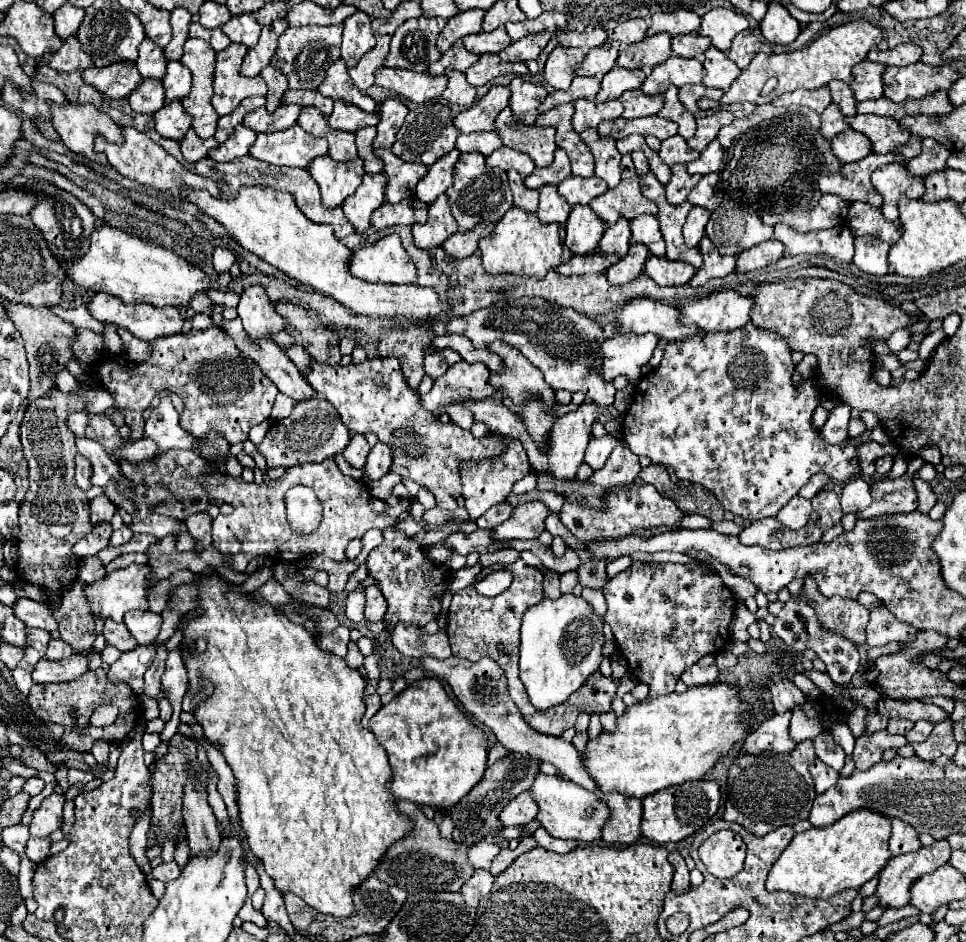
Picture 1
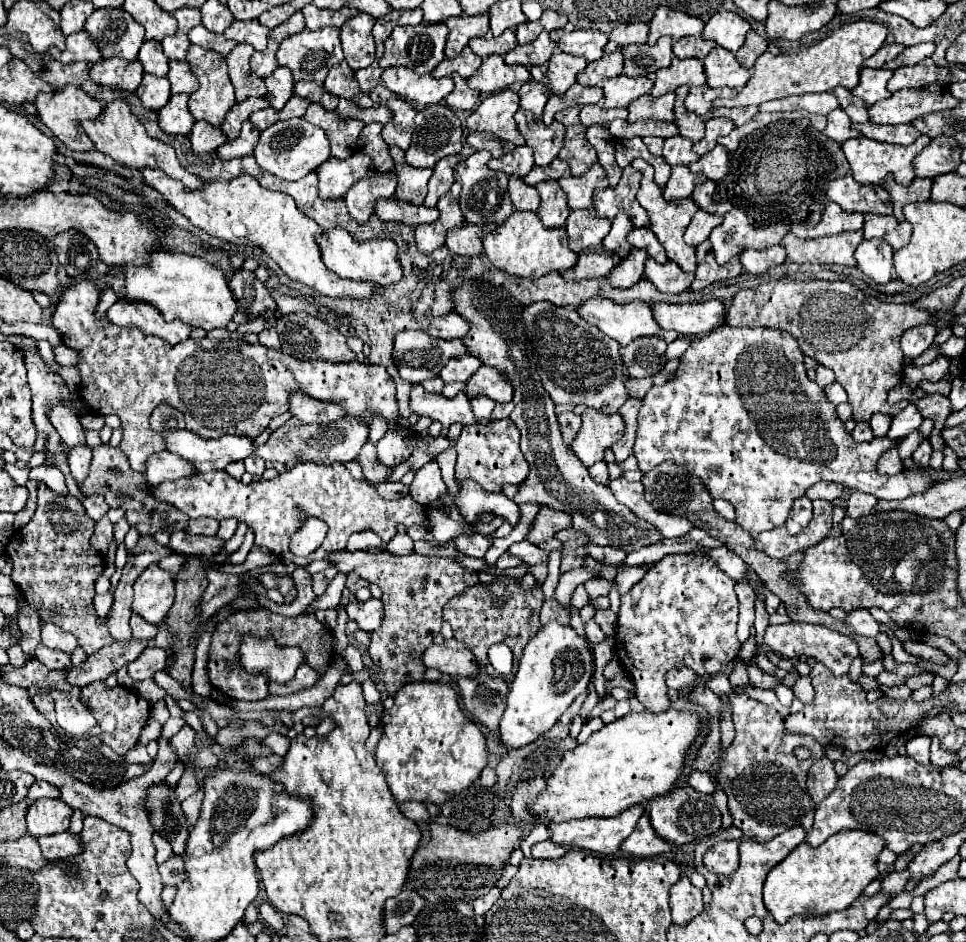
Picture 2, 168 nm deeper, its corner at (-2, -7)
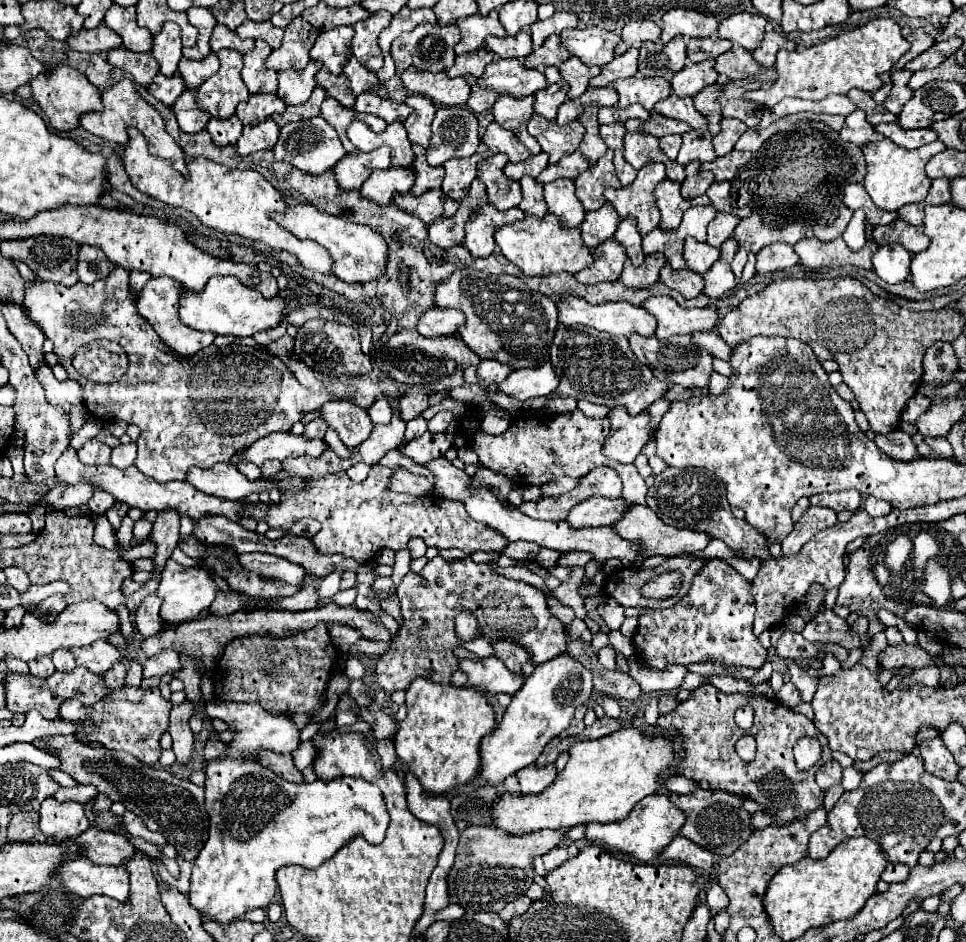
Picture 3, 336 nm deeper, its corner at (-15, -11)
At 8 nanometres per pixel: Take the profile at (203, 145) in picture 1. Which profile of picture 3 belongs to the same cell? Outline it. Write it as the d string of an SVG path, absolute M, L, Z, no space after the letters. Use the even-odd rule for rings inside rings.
M233 115L229 119L211 119L207 123L207 131L211 133L211 139L213 139L215 147L227 147L227 145L235 145L237 143L237 139L241 137L243 125Z

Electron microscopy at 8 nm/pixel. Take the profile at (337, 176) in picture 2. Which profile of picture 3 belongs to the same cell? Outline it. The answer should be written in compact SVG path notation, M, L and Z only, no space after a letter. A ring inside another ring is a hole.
M379 147L377 151L371 153L361 153L359 155L345 155L335 167L335 179L337 185L345 191L353 191L359 189L369 175L375 169L389 169L391 161L389 161L389 147Z

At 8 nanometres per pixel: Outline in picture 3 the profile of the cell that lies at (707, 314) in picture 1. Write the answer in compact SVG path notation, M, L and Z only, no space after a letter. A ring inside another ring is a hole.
M653 295L643 303L643 307L655 315L659 339L693 331L713 331L719 325L719 313L715 307L685 309L673 297Z

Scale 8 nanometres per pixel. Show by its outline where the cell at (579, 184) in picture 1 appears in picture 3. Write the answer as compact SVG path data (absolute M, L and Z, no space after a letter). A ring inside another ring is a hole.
M607 149L607 153L593 165L589 165L587 171L583 171L577 179L575 179L575 187L577 187L577 197L583 203L585 211L595 211L599 207L603 207L605 197L603 191L607 187L619 189L621 183L615 177L615 167L613 167L613 151Z

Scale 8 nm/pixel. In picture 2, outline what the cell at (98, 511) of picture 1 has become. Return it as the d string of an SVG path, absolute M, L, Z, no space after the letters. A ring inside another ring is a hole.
M92 495L92 497L86 497L86 499L82 499L82 505L84 505L84 509L86 509L86 513L90 515L90 517L94 517L94 519L98 519L98 517L102 517L102 515L106 515L108 513L108 503L100 497L100 495Z

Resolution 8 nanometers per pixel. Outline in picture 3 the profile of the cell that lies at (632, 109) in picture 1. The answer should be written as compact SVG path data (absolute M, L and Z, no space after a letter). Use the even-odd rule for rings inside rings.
M669 95L667 99L659 101L653 107L655 113L659 115L667 115L669 119L677 119L677 121L685 121L687 125L691 125L693 129L705 129L707 127L707 119L697 113L697 109L693 107L693 97L677 97L677 95Z

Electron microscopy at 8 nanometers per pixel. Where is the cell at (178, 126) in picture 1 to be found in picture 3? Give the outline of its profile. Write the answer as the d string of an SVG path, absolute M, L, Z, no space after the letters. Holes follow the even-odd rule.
M183 91L177 97L177 101L173 105L173 111L175 111L179 127L185 133L199 133L199 131L203 131L205 125L207 125L207 121L211 119L205 111L201 111L197 107L197 99L195 99L193 91Z

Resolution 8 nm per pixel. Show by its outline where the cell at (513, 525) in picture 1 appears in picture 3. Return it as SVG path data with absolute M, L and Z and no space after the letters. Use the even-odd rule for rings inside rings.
M589 497L585 501L581 501L579 505L575 505L569 515L567 515L567 523L575 529L583 529L583 527L601 527L601 525L611 525L619 519L619 515L629 507L631 503L627 503L623 497L619 499L607 499L607 497Z

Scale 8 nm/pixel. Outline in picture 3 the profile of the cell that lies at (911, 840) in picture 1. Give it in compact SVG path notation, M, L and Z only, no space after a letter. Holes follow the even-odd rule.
M887 863L881 879L887 881L887 883L899 883L899 881L907 879L909 871L911 871L911 869L909 869L907 865L903 865L903 863L899 863L899 865L897 865L897 863Z

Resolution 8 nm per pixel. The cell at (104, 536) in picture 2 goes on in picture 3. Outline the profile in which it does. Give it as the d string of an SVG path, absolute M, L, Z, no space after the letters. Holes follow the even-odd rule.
M115 503L115 507L111 507L111 511L107 511L107 519L109 519L109 523L113 525L115 531L119 529L119 523L121 523L121 519L125 517L127 509L129 509L129 507L127 507L125 503Z

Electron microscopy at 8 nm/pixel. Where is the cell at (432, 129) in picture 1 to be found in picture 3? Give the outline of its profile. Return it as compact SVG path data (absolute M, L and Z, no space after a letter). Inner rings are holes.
M441 107L431 123L431 145L427 147L427 161L433 167L443 165L453 157L471 157L479 147L477 119L463 107Z

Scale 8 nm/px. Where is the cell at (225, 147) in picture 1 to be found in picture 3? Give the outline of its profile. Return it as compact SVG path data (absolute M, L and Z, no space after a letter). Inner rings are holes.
M273 119L261 121L257 127L245 127L243 135L237 141L237 153L239 155L251 155L255 151L273 149L277 143L277 125Z

